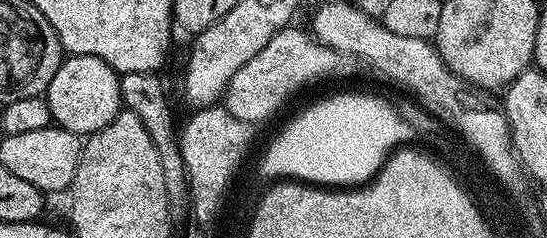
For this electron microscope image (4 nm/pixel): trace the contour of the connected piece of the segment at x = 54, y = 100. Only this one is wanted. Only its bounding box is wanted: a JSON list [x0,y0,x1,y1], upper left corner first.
[44,55,124,138]

